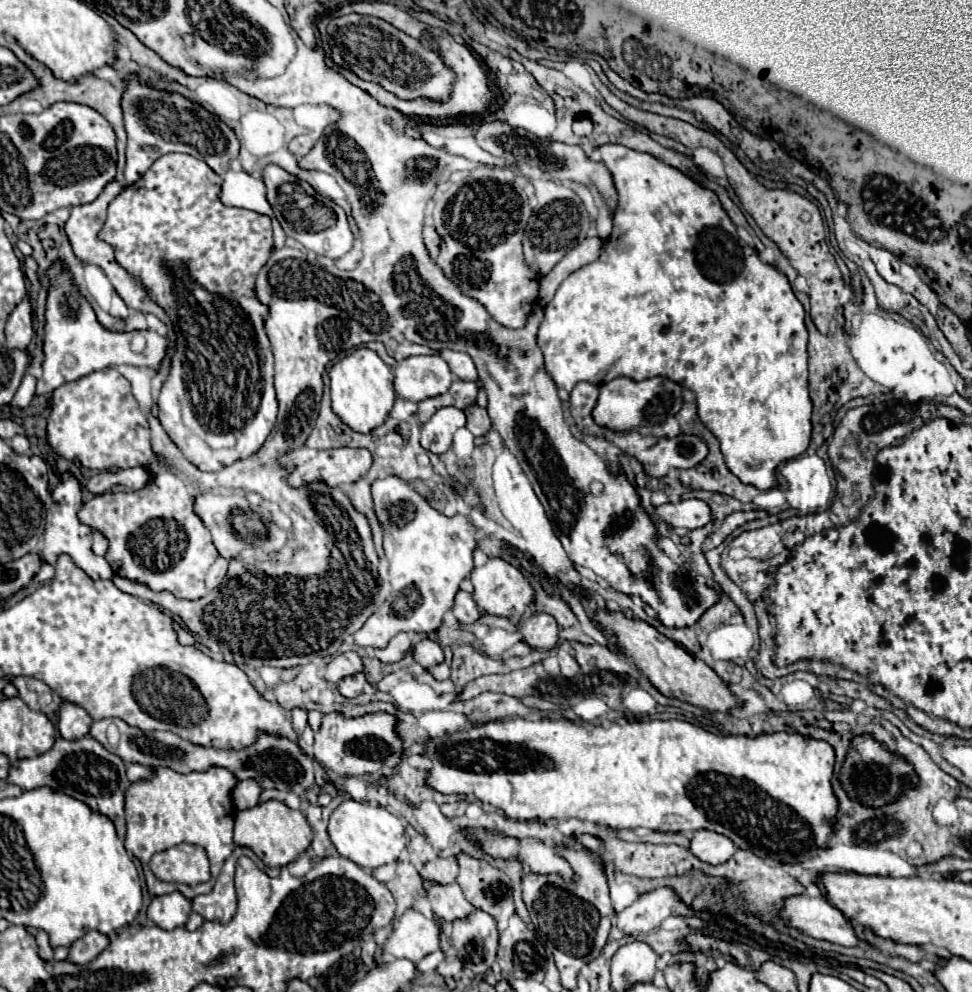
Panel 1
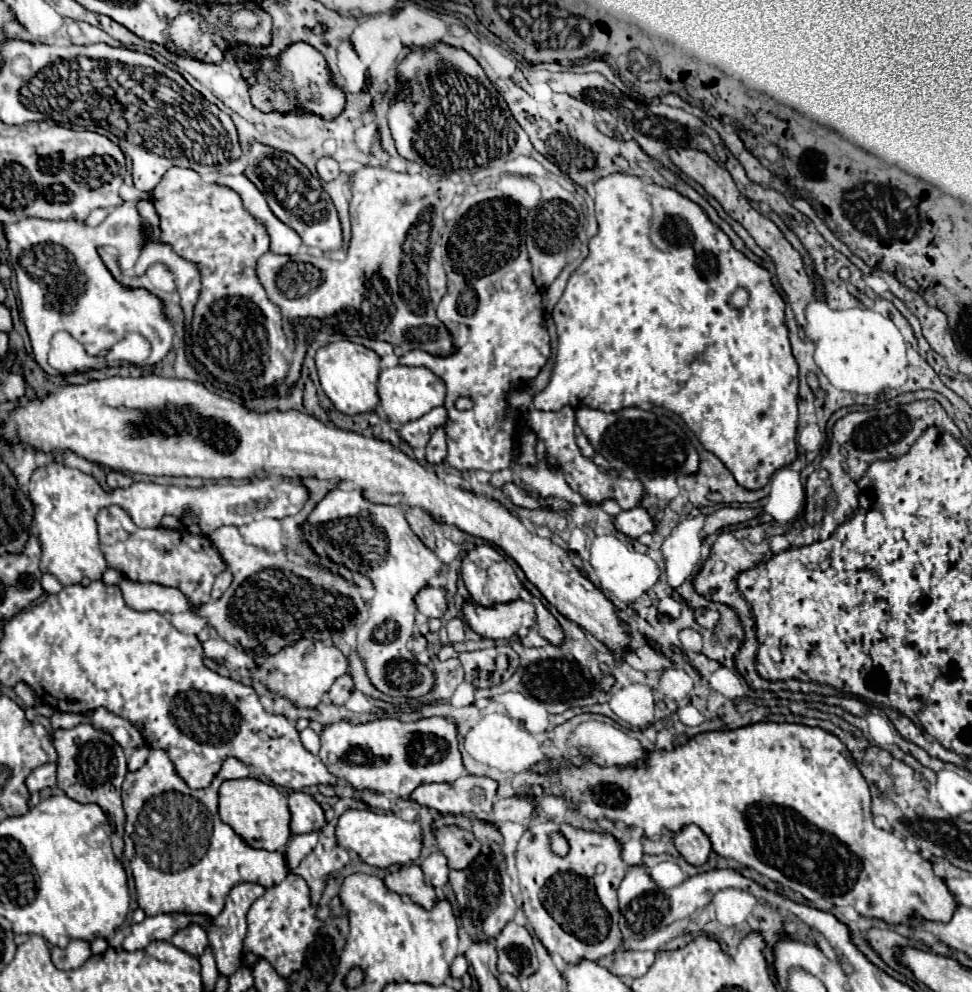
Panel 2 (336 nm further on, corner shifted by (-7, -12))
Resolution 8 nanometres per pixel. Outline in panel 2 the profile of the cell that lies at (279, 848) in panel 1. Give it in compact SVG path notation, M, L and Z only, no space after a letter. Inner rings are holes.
M240 778L240 780L226 780L220 786L220 818L234 828L238 836L250 848L262 848L262 850L276 850L284 852L292 832L290 832L290 808L288 800L282 792L278 792L276 786L254 780L254 778Z

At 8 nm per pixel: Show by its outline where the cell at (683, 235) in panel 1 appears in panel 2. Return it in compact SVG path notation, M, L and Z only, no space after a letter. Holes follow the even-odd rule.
M614 172L610 176L604 176L594 184L596 196L596 218L598 218L598 234L590 240L590 254L588 258L580 264L580 268L570 276L566 290L560 298L560 302L552 310L552 318L558 328L558 352L556 352L556 362L552 368L552 378L548 386L534 396L534 406L538 410L546 412L556 412L562 406L570 404L572 408L588 406L604 412L618 412L622 408L638 407L643 410L651 410L653 407L662 407L666 410L676 412L682 416L682 420L688 424L688 428L696 434L700 444L708 450L714 452L726 468L730 468L732 476L742 484L744 488L758 490L764 488L770 476L784 466L790 466L796 460L796 428L798 428L798 364L794 360L792 348L790 348L790 338L788 338L788 326L786 326L786 302L778 294L778 290L772 284L772 276L766 268L758 266L750 258L746 258L740 250L736 250L730 242L730 238L710 222L706 212L692 202L690 198L682 196L674 188L664 188L654 182L644 182L638 176ZM704 256L704 266L702 266L702 294L698 294L698 260ZM736 288L744 288L748 292L748 304L746 308L730 308L730 296L734 294Z

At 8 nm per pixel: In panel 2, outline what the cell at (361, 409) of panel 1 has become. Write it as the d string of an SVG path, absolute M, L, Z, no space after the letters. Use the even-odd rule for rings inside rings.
M340 340L326 344L316 352L316 368L320 376L322 390L332 400L334 408L342 414L354 416L364 412L374 412L380 404L378 400L378 376L380 376L380 356L360 344Z

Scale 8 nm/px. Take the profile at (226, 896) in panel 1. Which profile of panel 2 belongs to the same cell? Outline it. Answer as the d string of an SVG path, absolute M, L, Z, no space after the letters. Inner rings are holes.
M250 882L236 884L226 898L224 910L210 922L210 928L206 932L208 932L208 940L210 940L210 946L214 950L216 966L220 970L220 974L230 976L240 968L240 964L242 964L242 940L246 936L246 912L254 904L254 900L258 900L264 892L266 892L266 888L260 884L250 884Z

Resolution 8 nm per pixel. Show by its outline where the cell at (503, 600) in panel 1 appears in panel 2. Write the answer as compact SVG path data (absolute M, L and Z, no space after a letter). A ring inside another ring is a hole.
M488 544L476 546L468 556L462 560L462 580L474 600L474 604L482 604L484 608L490 608L490 604L508 604L520 598L522 584L512 568L512 564L502 556L496 548Z

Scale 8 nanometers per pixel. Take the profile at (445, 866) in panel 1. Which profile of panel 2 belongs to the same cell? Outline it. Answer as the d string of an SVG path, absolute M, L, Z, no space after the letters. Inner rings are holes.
M430 854L428 858L422 860L420 864L422 872L424 872L424 878L430 886L434 888L444 888L448 884L448 874L450 874L450 868L448 868L448 860L446 856L442 854Z

